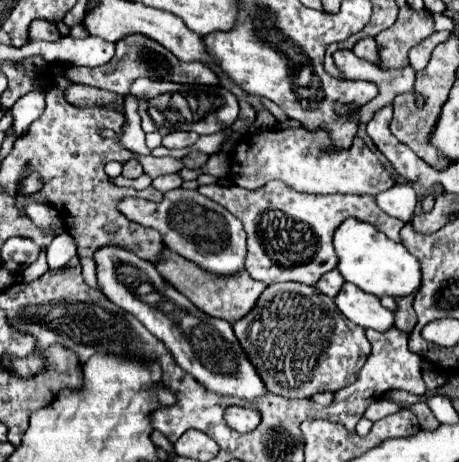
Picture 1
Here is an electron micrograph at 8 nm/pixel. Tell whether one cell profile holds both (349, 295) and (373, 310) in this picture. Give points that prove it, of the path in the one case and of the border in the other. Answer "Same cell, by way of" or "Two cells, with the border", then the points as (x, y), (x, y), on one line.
Same cell, by way of (363, 299)

